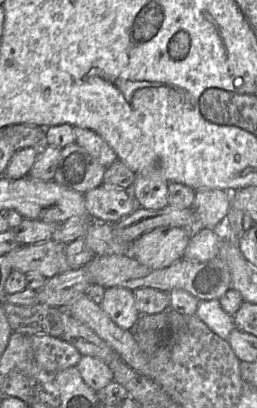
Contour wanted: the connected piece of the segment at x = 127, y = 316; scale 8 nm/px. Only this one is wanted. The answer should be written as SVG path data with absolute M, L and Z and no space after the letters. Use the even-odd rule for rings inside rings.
M124 287L105 289L100 307L120 328L133 331L140 313L132 290Z

